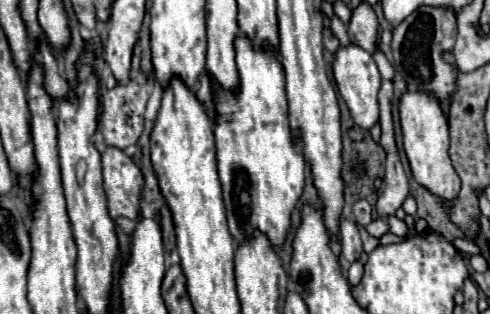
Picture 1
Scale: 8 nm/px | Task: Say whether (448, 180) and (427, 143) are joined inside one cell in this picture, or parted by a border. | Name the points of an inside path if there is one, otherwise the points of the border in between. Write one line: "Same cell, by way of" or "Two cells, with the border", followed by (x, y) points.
Same cell, by way of (436, 162)

